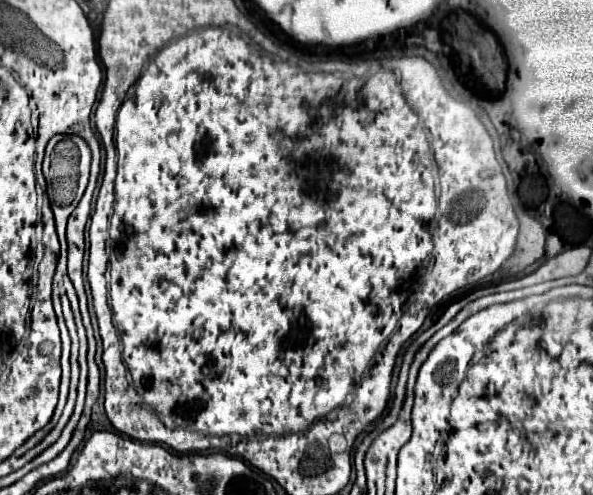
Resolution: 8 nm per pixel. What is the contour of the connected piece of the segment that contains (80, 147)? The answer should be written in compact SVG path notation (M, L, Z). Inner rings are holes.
M54 135L48 141L46 155L44 155L44 177L46 177L46 185L48 185L46 193L50 197L50 205L52 205L52 211L56 217L58 237L60 237L60 243L64 249L66 249L66 243L64 243L66 221L84 195L84 189L88 185L88 173L90 173L90 147L82 137L78 137L78 135Z

